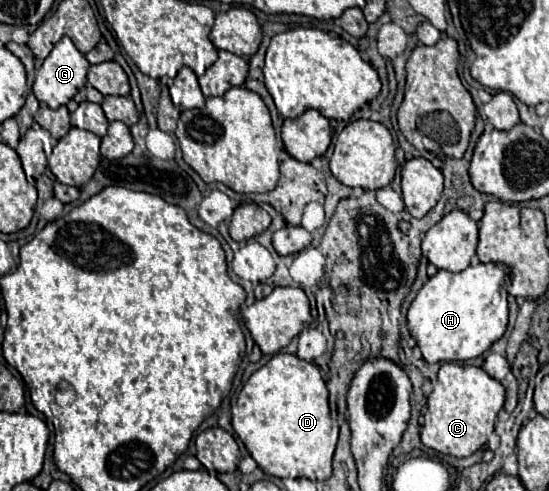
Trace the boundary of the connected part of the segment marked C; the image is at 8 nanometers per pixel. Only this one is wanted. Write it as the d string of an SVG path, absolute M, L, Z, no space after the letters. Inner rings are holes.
M445 362L439 368L439 378L433 392L427 398L425 422L421 428L421 442L441 454L465 458L487 444L493 432L495 418L505 402L505 390L501 382L491 378L483 368L471 364Z

